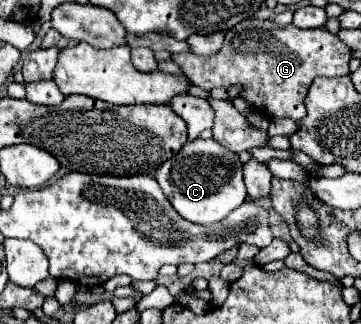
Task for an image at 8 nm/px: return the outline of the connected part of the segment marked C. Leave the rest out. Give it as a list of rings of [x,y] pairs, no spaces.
[[[198,138],[196,142],[186,142],[176,156],[156,170],[156,180],[174,210],[184,220],[202,226],[224,220],[246,200],[240,160],[236,154],[230,154],[230,150],[224,150],[216,140]]]

